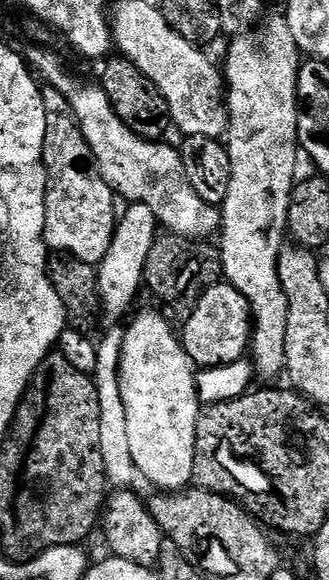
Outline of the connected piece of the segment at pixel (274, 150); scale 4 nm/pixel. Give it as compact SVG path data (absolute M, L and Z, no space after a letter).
M282 19L275 20L267 28L267 36L247 36L248 34L239 34L234 37L235 40L227 48L227 72L225 68L225 99L229 109L229 123L225 133L225 147L229 154L229 166L231 167L231 177L229 178L229 186L227 193L221 205L221 215L219 217L219 226L221 231L218 233L217 241L219 240L219 260L223 263L222 279L235 288L247 301L247 307L250 315L253 317L253 331L249 343L249 356L253 361L253 368L256 373L259 372L271 382L275 375L284 371L283 363L285 362L285 322L287 321L287 313L285 305L281 299L279 290L279 275L277 274L277 262L279 261L279 253L284 247L285 241L285 221L287 219L287 208L291 204L291 190L297 183L297 175L295 176L295 163L301 160L301 149L299 147L299 135L297 134L297 126L299 125L300 111L297 109L297 93L295 86L299 77L299 69L301 67L301 53L299 48L293 42L293 38L289 34L286 23Z

